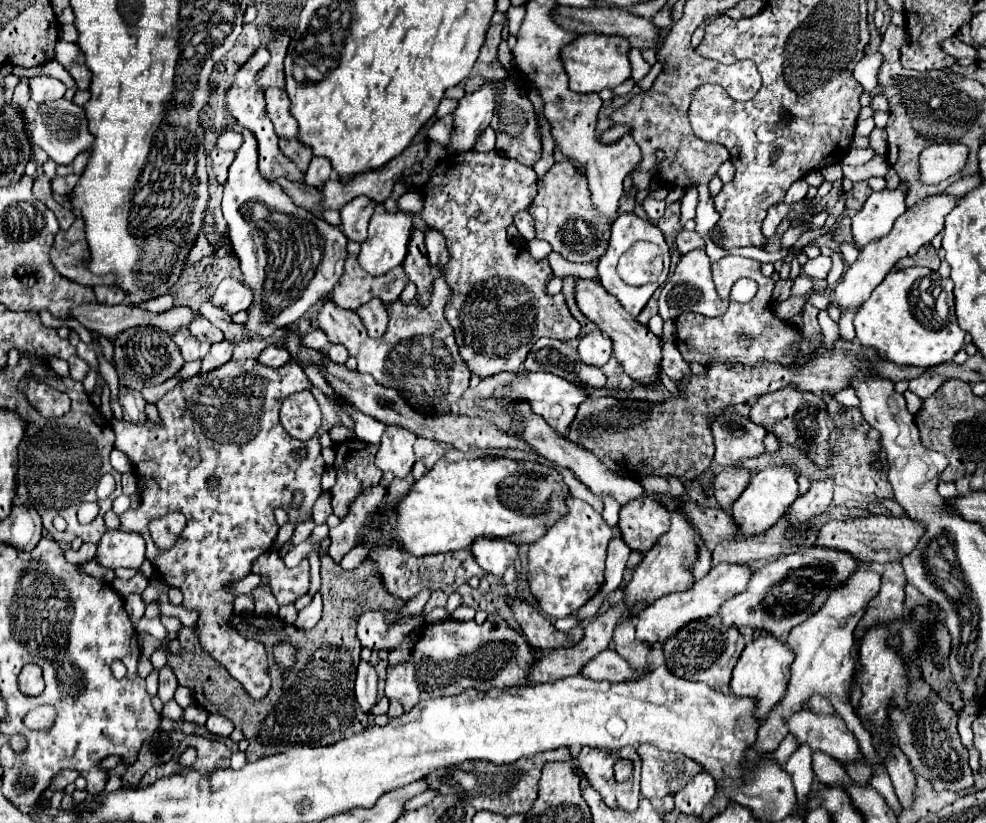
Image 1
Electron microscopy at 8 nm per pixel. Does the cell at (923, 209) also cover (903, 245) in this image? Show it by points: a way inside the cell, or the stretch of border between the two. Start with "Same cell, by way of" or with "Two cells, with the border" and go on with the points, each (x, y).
Same cell, by way of (918, 228)

